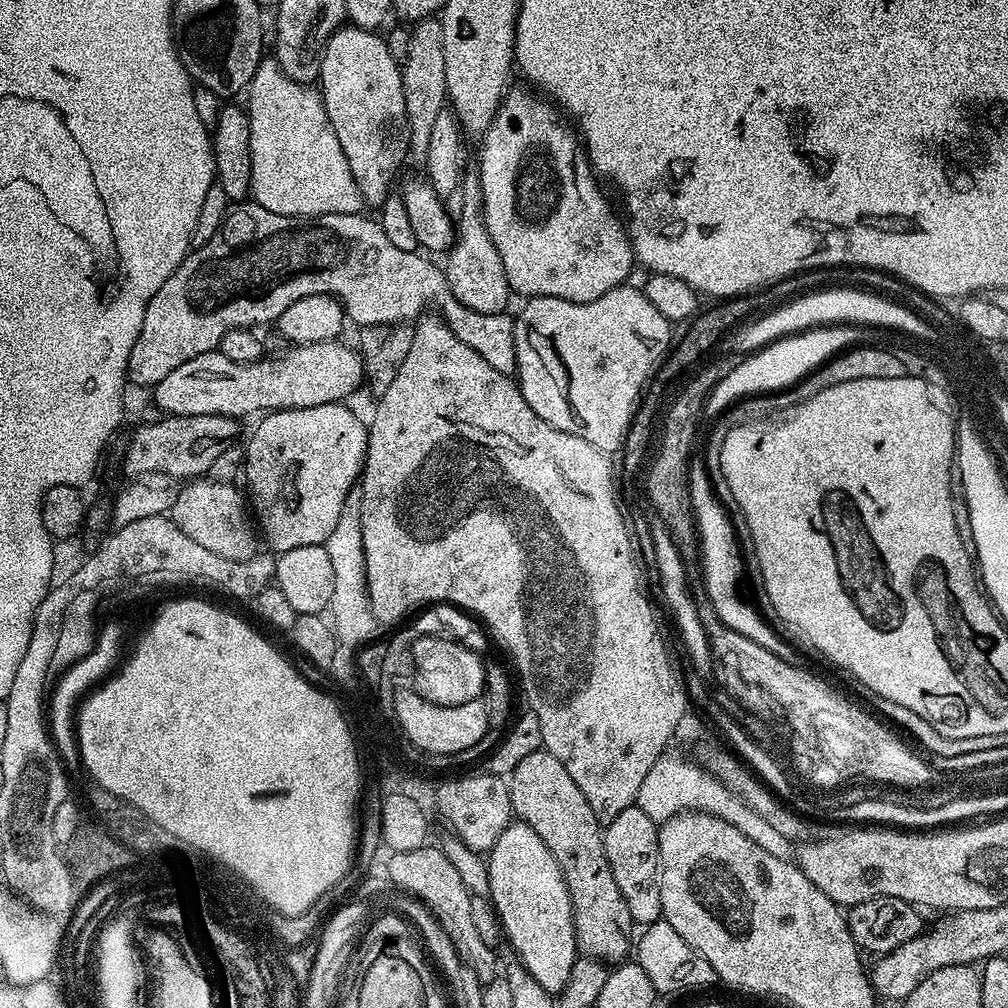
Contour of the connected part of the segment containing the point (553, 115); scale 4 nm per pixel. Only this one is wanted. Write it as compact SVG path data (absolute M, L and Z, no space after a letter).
M514 88L501 100L492 125L482 133L484 145L480 148L478 169L486 230L502 258L508 287L513 293L521 292L524 298L549 296L579 304L594 302L594 298L602 298L602 294L621 287L634 269L628 229L604 197L601 181L592 171L573 125L547 99Z

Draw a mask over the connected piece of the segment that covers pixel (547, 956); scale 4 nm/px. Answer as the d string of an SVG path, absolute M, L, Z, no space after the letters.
M513 822L487 853L486 867L488 896L513 950L520 955L519 963L547 992L563 992L576 967L578 949L572 899L554 854L528 824Z

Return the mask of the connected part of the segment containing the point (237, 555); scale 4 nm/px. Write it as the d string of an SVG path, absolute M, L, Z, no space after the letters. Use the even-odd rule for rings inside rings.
M197 478L185 483L181 492L175 493L170 515L179 528L194 542L206 546L213 554L231 560L249 560L257 555L258 532L253 517L246 507L245 497L236 488L212 478ZM245 508L245 509L244 509ZM253 528L253 529L252 529Z

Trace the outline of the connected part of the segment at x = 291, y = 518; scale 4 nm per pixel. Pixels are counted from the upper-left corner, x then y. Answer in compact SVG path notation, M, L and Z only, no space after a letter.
M341 402L309 408L282 408L259 417L260 425L253 430L244 456L242 452L242 464L244 460L244 476L248 479L247 495L255 523L262 533L263 543L265 540L273 548L273 553L294 550L298 546L324 544L330 530L338 526L338 514L342 514L349 492L357 487L368 453L365 421L360 421L348 406Z

